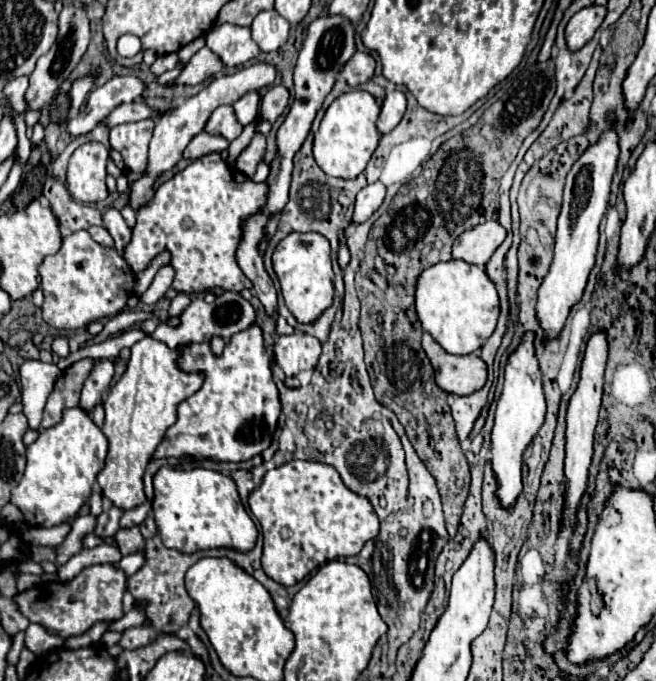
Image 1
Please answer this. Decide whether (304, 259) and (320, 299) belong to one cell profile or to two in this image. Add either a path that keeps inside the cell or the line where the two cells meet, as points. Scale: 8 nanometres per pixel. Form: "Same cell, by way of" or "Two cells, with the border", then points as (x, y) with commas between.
Same cell, by way of (314, 278)

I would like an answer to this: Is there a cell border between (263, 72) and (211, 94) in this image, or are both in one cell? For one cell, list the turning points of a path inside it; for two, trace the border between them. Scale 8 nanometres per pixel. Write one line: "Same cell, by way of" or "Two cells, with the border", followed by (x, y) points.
Same cell, by way of (236, 82)

